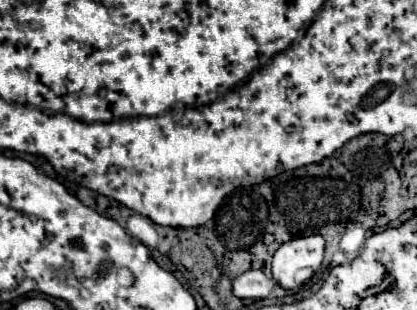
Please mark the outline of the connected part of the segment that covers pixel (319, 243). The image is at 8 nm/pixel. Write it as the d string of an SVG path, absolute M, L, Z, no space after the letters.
M320 235L292 239L276 251L272 261L272 277L288 291L298 289L320 269L322 257L324 239Z

